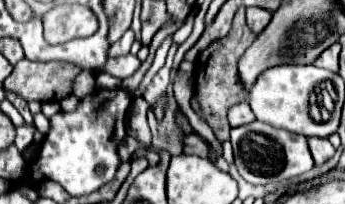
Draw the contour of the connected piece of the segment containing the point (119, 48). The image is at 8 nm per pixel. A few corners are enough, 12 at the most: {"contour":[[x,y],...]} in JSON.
{"contour":[[127,30],[115,44],[109,46],[109,58],[129,54],[135,38]]}

